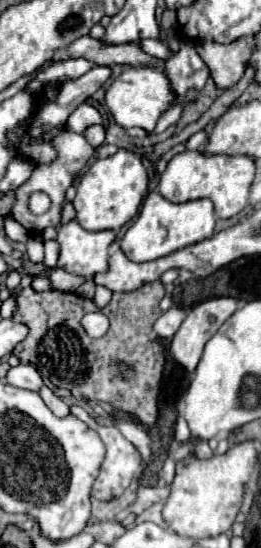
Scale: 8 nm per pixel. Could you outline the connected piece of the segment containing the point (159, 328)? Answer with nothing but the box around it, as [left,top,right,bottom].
[153,306,187,340]

